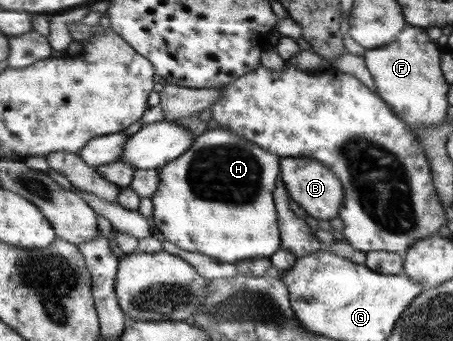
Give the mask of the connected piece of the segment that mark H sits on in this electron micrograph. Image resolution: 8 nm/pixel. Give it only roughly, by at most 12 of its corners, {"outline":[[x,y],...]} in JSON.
{"outline":[[206,130],[157,169],[159,232],[221,262],[282,247],[280,157]]}

